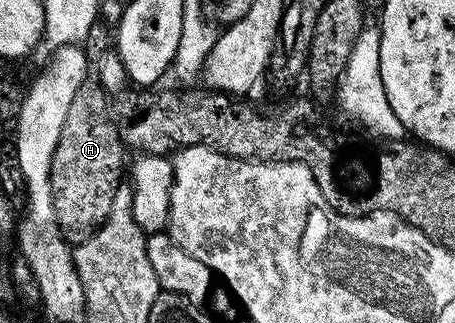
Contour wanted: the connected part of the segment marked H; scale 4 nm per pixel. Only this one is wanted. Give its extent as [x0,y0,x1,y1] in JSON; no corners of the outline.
[51,81,124,240]

